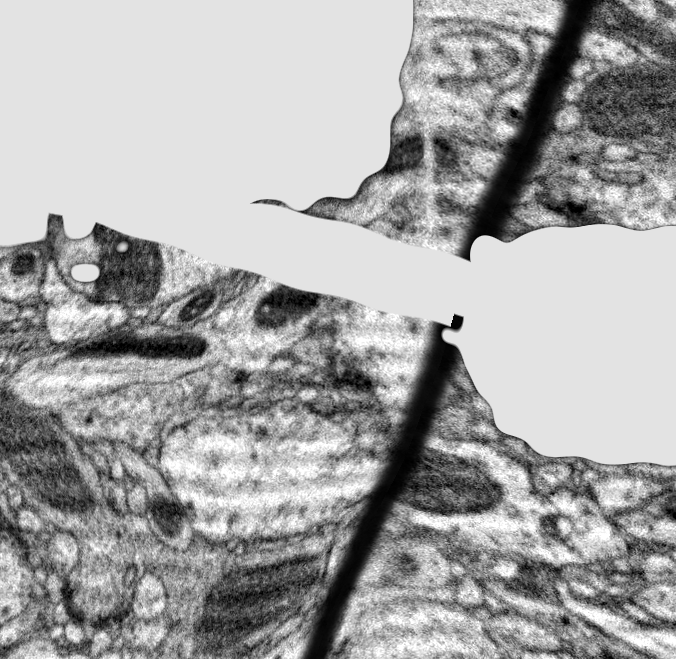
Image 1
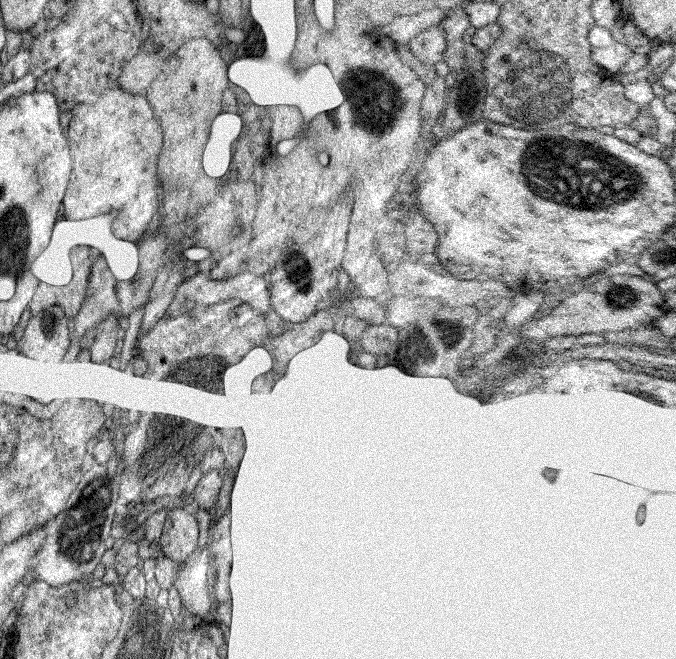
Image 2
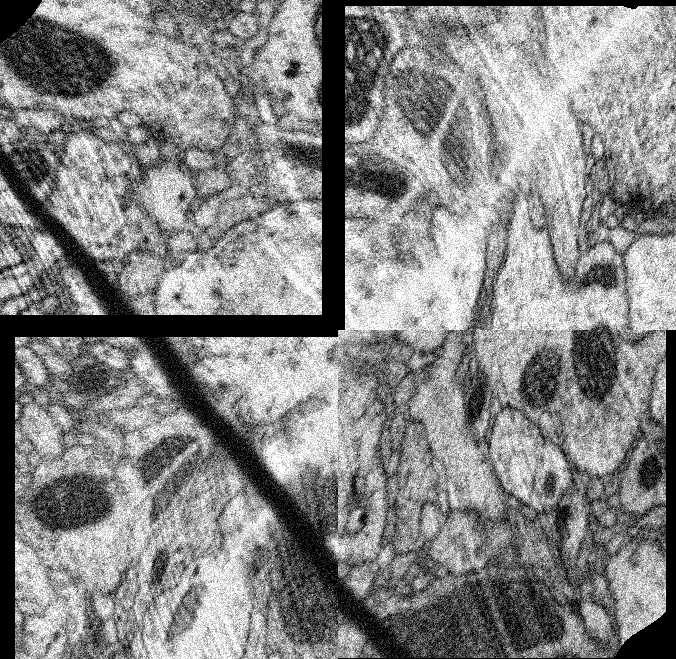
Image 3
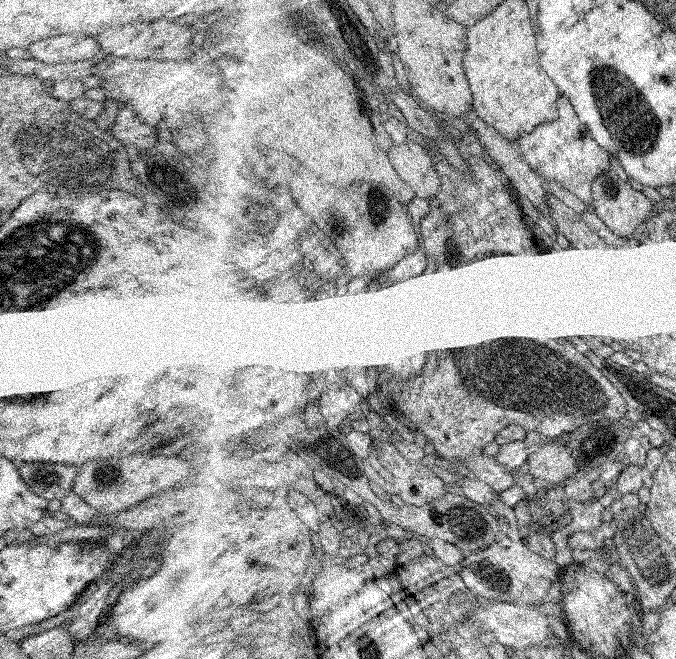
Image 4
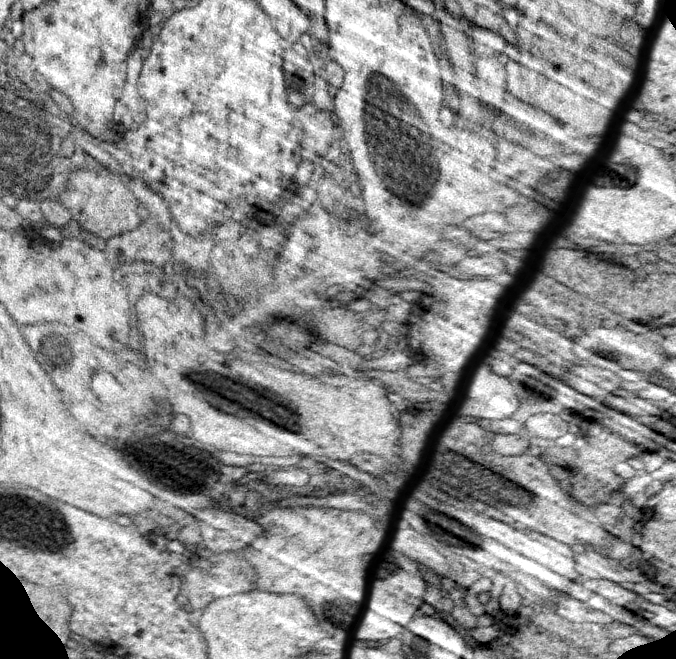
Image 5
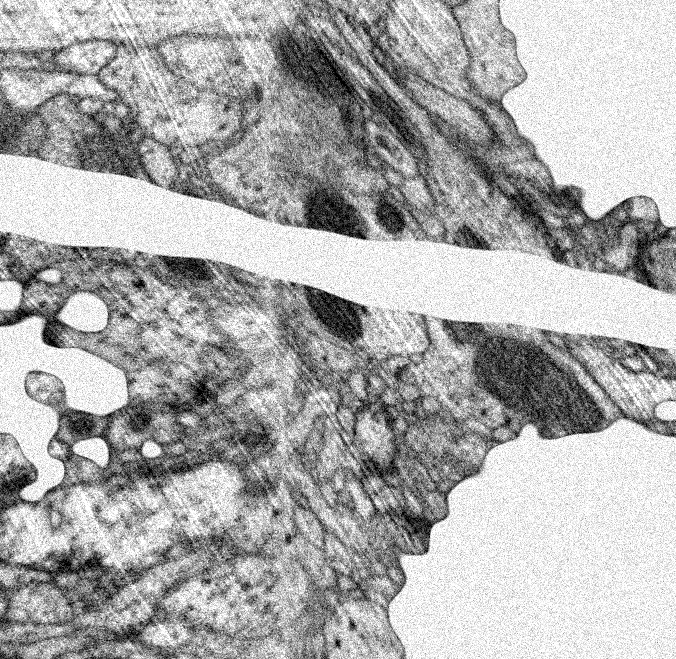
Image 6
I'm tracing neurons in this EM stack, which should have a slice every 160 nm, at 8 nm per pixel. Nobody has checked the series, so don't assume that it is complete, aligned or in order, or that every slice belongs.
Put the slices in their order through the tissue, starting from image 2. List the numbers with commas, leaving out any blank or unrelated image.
2, 4, 6, 5, 1, 3

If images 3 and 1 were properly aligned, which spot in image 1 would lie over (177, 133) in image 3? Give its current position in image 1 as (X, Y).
(543, 207)

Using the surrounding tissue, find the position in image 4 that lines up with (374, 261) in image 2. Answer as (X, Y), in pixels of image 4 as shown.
(300, 262)

